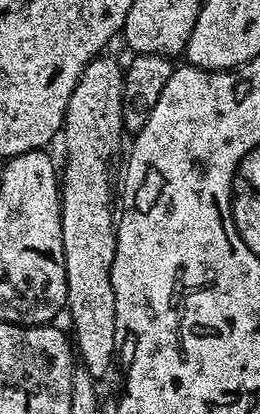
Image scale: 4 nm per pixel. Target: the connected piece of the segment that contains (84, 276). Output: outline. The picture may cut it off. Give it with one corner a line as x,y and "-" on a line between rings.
97,57
89,61
89,63
85,63
84,71
80,75
80,80
78,81
78,85
74,85
74,93
70,93
70,101
68,102
68,108
66,109
66,113
64,114
64,126
62,128
62,140
64,139
64,151
68,156
65,157
64,163
62,159
62,182
60,183
60,220
62,221
62,249
64,250
64,264
66,265
66,289
68,290
68,306
66,308
66,315
69,315
72,318
72,329
76,333
76,339
74,335
74,347
78,352
78,357
80,357
83,361
83,366
88,369
89,373
93,376
96,381
102,380
104,374
107,373
108,370
112,367
112,358
116,355
116,335
118,339
118,328
116,325
116,302
114,301
114,285
112,284
112,266
114,265
114,253
116,252
116,225
118,222
117,216
114,214
114,207
112,211
112,162
116,159
116,154
120,151
120,142
126,138
126,132
124,129
124,73
121,67
121,64
116,64
112,59
104,59
105,57

